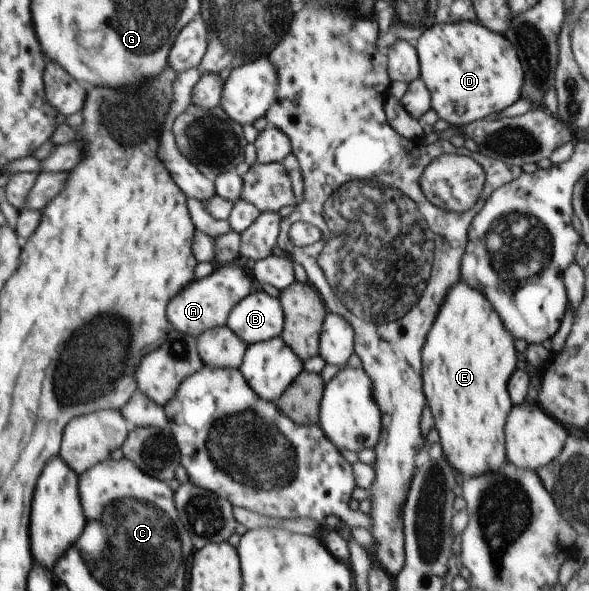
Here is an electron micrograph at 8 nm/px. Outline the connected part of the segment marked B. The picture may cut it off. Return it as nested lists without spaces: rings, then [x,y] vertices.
[[[256,287],[234,305],[226,325],[238,338],[251,345],[280,337],[284,323],[280,299]]]

